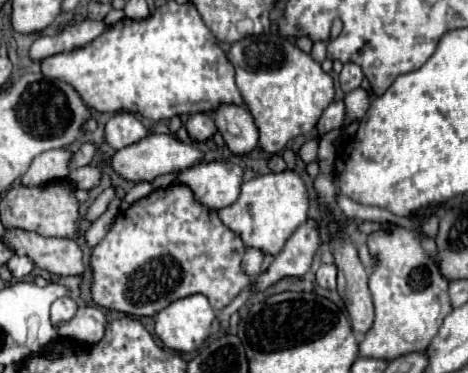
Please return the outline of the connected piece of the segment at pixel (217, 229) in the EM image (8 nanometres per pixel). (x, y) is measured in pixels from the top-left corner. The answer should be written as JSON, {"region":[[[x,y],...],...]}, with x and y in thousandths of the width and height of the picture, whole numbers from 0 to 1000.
{"region":[[[370,493],[370,499],[357,499],[348,509],[331,509],[327,520],[318,520],[314,531],[301,531],[293,536],[288,547],[276,552],[276,563],[267,568],[254,568],[237,617],[229,622],[229,633],[220,638],[216,654],[207,654],[194,676],[194,729],[199,729],[199,756],[194,756],[194,794],[199,794],[199,810],[216,826],[229,826],[229,831],[250,831],[250,836],[263,836],[271,847],[331,847],[335,836],[344,836],[353,820],[361,820],[361,810],[374,810],[382,799],[395,799],[395,794],[408,794],[408,788],[434,788],[447,799],[455,831],[472,831],[481,826],[532,756],[536,756],[536,740],[528,740],[519,724],[515,724],[515,697],[519,697],[519,681],[524,681],[524,654],[515,649],[515,638],[494,622],[464,579],[464,568],[429,552],[417,542],[412,531],[412,515],[400,504],[400,499],[382,499],[382,493]]]}

